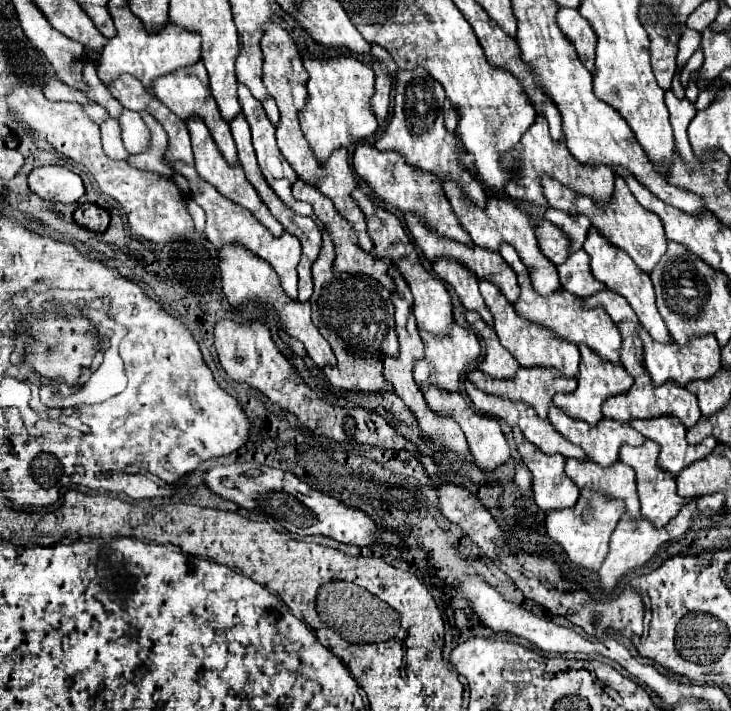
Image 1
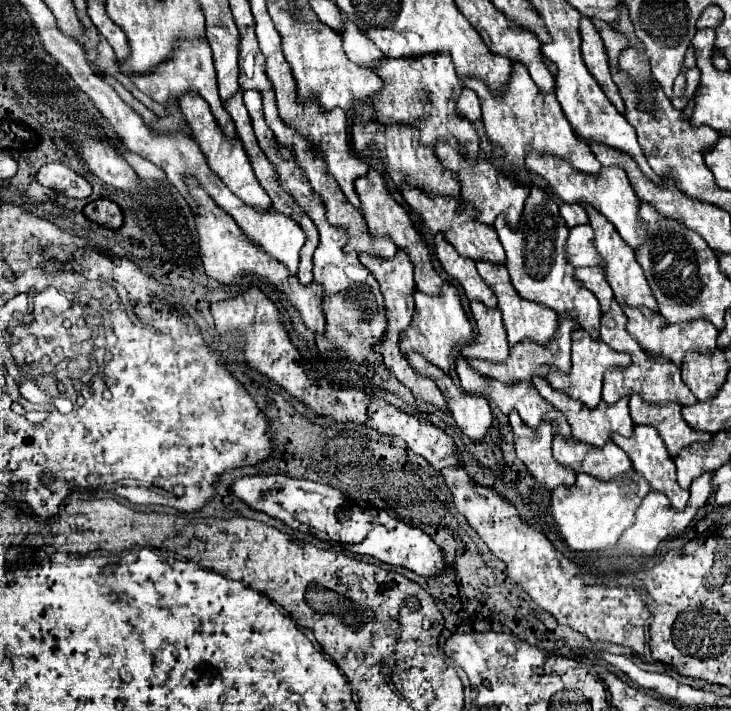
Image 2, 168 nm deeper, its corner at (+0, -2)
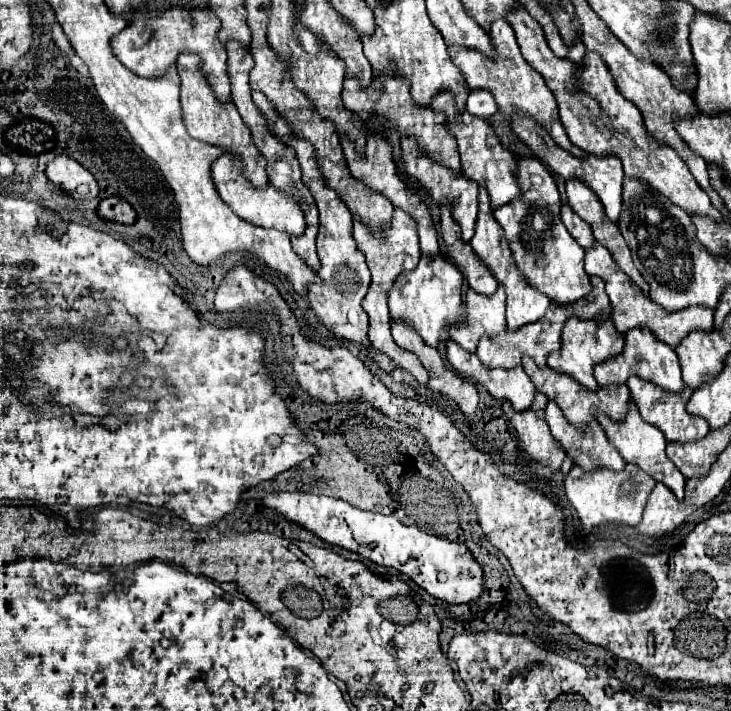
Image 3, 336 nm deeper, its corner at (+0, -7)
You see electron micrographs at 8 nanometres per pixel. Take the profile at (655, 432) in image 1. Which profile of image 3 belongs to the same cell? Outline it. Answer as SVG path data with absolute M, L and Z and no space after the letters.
M635 375L629 377L627 381L627 387L631 389L631 397L635 401L635 405L639 407L641 411L641 417L647 421L647 423L653 423L655 427L659 427L667 441L679 441L679 443L689 443L689 441L697 441L697 439L703 439L707 433L709 433L709 425L707 421L703 421L703 417L695 417L695 415L689 415L685 405L691 397L691 387L685 387L683 391L679 393L669 393L665 389L659 389L655 383L651 381L643 381Z

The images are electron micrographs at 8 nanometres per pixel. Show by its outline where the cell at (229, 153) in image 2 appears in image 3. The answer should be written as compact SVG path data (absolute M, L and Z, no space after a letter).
M181 53L177 57L177 71L181 77L181 107L183 107L183 121L191 137L207 143L219 145L223 151L239 153L245 163L245 173L253 185L267 185L267 171L265 171L265 157L259 153L251 139L251 131L247 125L243 125L243 119L239 111L235 109L233 101L219 101L215 91L211 91L211 85L207 77L201 73L201 59L195 53Z

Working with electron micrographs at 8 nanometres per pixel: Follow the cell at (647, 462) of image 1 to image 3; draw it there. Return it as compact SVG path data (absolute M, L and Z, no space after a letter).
M629 401L629 411L625 415L623 421L611 421L605 413L597 411L595 413L597 421L601 423L601 427L605 429L609 441L619 449L619 453L623 455L623 459L627 463L635 463L639 465L647 475L651 475L655 481L661 481L663 485L667 485L679 499L683 499L683 485L685 485L685 477L681 475L681 471L673 465L673 461L665 455L665 445L667 439L663 437L663 433L659 429L655 429L655 425L643 421L639 417L639 409L633 405L633 401Z

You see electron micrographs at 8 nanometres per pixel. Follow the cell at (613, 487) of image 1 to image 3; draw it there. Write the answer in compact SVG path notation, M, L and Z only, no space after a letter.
M549 401L547 407L545 407L545 421L553 433L553 437L561 443L561 447L565 449L565 453L573 459L575 465L579 465L583 471L591 471L591 469L599 469L599 467L607 467L607 469L613 469L613 471L619 471L625 467L625 459L621 457L621 453L609 443L607 435L603 433L603 427L597 423L597 421L591 421L585 429L577 429L575 425L571 425L559 405L555 405L555 401Z

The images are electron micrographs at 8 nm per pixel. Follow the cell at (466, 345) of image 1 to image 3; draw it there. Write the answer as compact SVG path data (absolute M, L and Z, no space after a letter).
M421 253L419 265L411 271L399 273L399 277L395 277L393 287L387 293L391 317L407 319L427 345L437 347L439 331L447 329L447 325L457 323L461 319L461 285L461 271L455 269L455 265L449 263L441 253L435 257L427 257Z

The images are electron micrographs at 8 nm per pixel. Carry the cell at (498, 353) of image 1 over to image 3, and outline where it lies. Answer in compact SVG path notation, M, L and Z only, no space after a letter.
M499 285L499 289L493 295L481 295L473 289L467 291L465 295L465 315L459 323L449 325L449 337L459 343L463 349L467 349L469 353L475 353L477 343L483 335L497 335L501 331L505 331L505 289L503 285Z

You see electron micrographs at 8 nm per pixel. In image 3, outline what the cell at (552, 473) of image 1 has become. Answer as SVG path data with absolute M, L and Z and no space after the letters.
M535 391L535 401L531 409L527 411L513 411L509 401L503 401L503 411L513 423L513 427L519 433L521 443L525 445L525 451L539 463L549 465L551 469L561 469L561 463L565 459L565 451L559 447L557 439L551 435L549 425L545 423L545 405L547 395L541 391Z

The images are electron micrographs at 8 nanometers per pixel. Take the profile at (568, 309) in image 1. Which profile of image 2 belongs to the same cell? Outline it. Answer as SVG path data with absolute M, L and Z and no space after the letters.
M531 188L531 194L525 202L525 212L519 222L519 232L507 228L503 216L493 224L505 254L507 254L507 270L511 274L511 284L515 286L517 294L525 300L543 304L555 310L559 316L567 316L577 322L585 332L591 334L593 340L599 340L599 320L601 320L601 306L593 292L583 288L579 282L573 280L573 270L567 260L563 260L563 240L567 240L567 226L559 216L559 206L553 198L539 188Z

